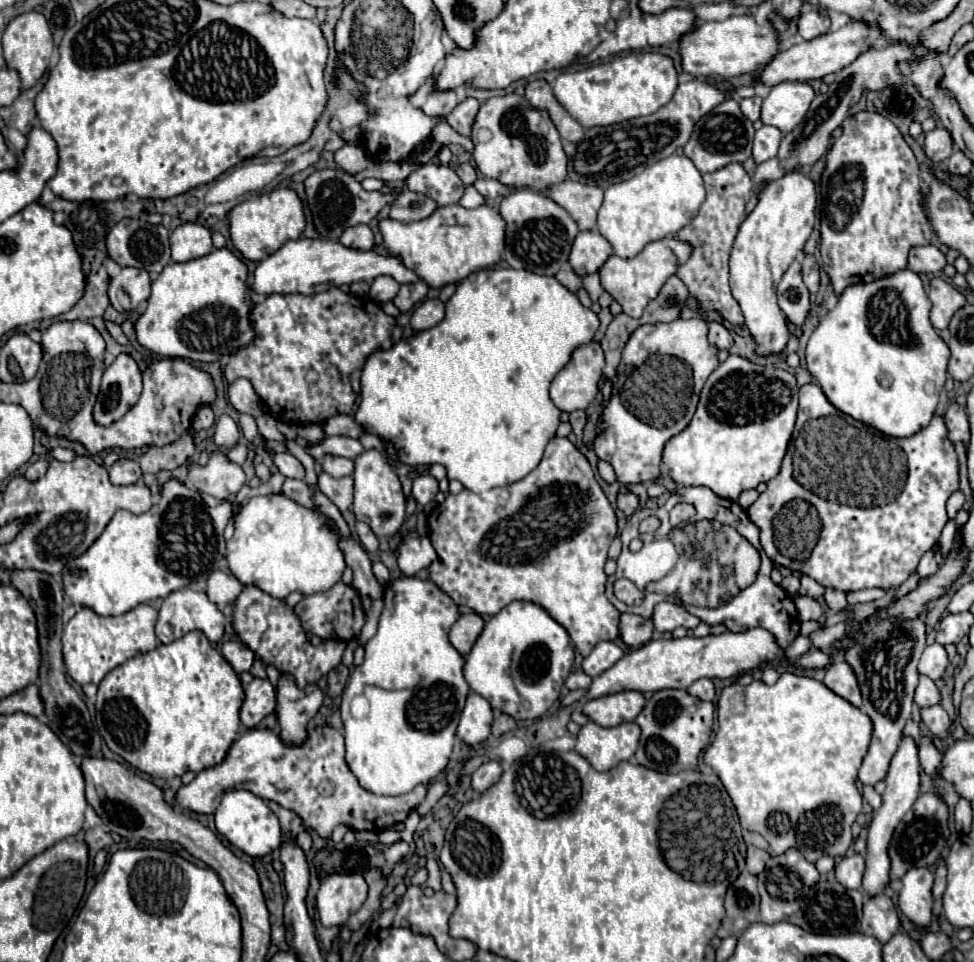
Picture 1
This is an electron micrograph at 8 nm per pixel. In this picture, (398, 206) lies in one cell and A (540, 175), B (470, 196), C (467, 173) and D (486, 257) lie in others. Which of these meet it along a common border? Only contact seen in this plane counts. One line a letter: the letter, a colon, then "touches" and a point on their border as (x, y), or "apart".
A: apart
B: apart
C: apart
D: touches (411, 221)

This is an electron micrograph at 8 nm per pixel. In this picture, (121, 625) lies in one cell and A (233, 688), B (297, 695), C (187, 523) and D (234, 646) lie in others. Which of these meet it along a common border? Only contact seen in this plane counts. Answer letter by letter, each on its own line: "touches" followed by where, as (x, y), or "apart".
A: touches (126, 661)
B: apart
C: touches (115, 615)
D: apart

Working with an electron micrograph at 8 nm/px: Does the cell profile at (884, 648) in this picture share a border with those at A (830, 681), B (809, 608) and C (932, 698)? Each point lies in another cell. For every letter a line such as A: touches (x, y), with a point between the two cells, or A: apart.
A: touches (855, 678)
B: apart
C: touches (915, 689)

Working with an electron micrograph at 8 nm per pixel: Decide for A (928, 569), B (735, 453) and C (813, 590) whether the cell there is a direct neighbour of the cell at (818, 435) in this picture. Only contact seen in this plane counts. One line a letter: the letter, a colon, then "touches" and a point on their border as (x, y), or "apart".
A: touches (922, 556)
B: touches (796, 415)
C: touches (814, 580)

